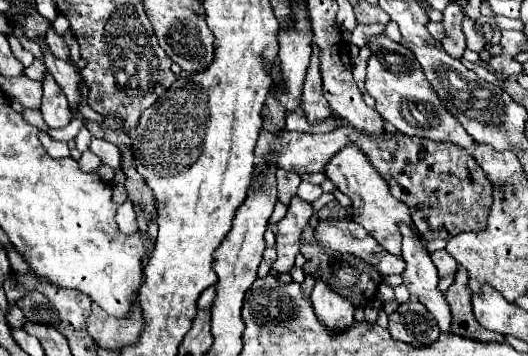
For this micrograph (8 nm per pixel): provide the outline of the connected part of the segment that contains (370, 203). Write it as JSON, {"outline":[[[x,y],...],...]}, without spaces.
{"outline":[[[354,143],[344,145],[340,153],[332,155],[328,165],[324,167],[324,173],[342,193],[346,193],[352,199],[352,205],[354,205],[352,219],[358,225],[362,225],[386,251],[390,251],[392,255],[400,255],[400,231],[396,229],[396,223],[408,221],[412,225],[408,207],[402,201],[396,201],[396,197],[392,197],[388,183],[380,177],[380,173],[368,161],[364,151]]]}

